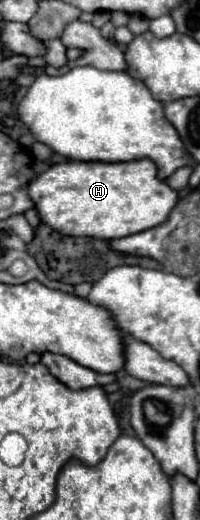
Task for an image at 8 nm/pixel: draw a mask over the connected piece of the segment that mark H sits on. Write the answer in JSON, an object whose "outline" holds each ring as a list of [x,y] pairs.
{"outline":[[[149,159],[107,163],[107,161],[63,161],[53,163],[41,175],[29,183],[29,197],[35,203],[39,217],[45,225],[71,237],[93,237],[93,239],[119,239],[133,233],[151,229],[167,221],[169,211],[179,201],[177,191],[173,191],[165,181],[157,179],[157,167]]]}

